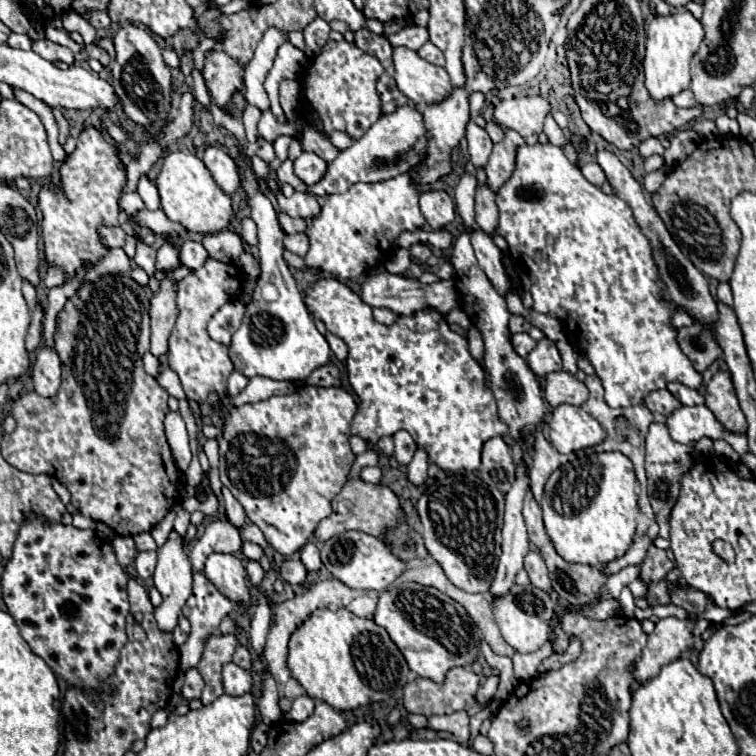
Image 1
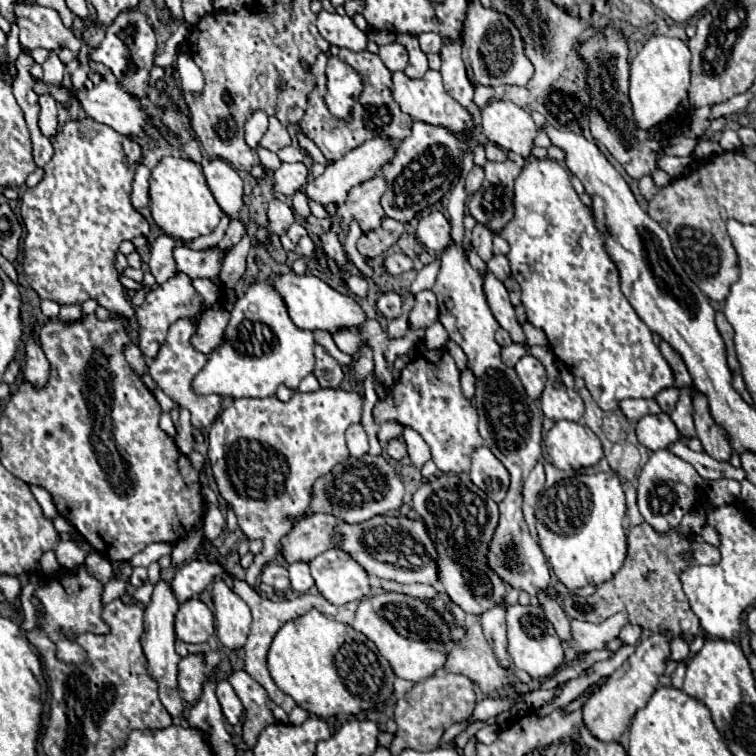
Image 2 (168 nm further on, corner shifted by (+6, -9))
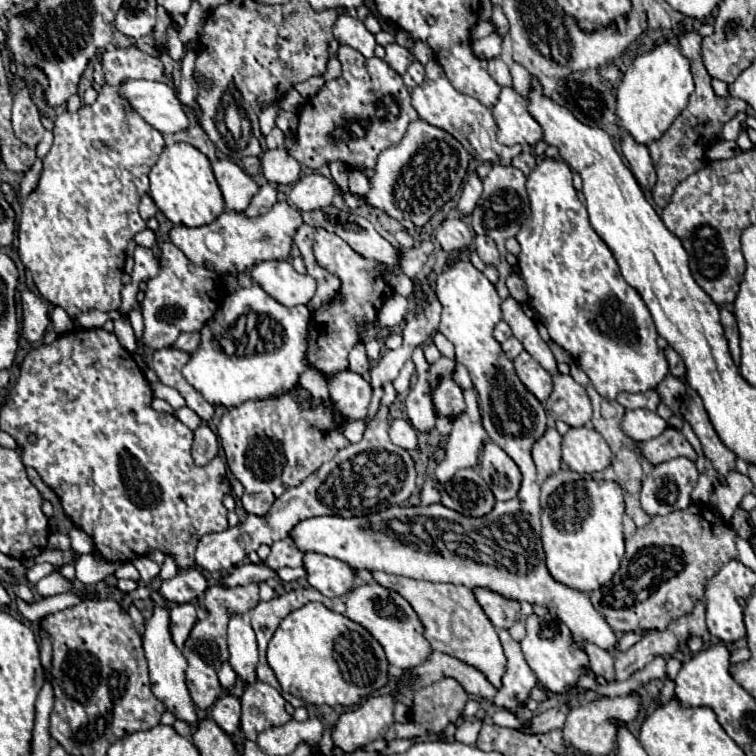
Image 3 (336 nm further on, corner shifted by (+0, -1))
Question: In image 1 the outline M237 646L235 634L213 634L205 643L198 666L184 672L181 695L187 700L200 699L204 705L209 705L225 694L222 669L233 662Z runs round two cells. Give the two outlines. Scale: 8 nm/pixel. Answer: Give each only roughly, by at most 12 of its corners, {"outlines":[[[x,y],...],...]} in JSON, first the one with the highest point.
{"outlines":[[[235,634],[212,635],[198,669],[209,705],[225,694],[222,669],[239,646]],[[198,669],[184,672],[181,695],[199,699],[205,684]]]}

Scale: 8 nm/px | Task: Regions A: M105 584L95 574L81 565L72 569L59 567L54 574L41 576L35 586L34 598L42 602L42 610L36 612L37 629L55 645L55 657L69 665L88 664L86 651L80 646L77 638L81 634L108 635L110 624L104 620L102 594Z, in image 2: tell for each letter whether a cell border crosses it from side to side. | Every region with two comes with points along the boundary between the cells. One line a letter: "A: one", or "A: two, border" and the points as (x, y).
A: one

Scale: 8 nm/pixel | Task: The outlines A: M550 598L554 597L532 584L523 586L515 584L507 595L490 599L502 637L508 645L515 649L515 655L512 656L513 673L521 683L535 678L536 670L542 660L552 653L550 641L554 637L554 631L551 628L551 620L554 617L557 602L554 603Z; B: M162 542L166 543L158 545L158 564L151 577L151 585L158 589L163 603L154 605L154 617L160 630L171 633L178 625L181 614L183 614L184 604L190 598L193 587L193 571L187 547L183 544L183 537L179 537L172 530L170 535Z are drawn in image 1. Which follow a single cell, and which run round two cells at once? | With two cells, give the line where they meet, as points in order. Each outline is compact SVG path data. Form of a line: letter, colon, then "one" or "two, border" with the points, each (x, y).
A: two, border (549, 643), (545, 643), (532, 652), (515, 652)
B: one

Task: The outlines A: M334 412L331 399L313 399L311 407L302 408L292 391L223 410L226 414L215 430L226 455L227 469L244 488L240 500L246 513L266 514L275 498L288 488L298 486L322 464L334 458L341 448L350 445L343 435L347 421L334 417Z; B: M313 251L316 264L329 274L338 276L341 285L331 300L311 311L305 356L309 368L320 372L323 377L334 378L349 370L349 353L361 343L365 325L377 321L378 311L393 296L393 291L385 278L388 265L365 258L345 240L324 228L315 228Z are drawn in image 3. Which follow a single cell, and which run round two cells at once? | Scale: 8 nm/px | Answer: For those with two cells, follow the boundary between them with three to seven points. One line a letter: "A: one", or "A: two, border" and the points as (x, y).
A: one
B: one

